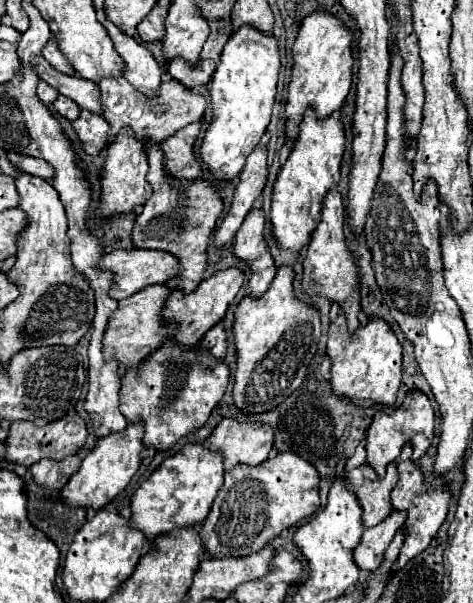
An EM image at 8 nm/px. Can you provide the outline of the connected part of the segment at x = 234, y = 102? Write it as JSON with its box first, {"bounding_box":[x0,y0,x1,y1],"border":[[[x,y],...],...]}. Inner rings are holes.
{"bounding_box":[196,26,280,182],"border":[[[242,26],[226,42],[226,46],[222,50],[222,58],[218,62],[218,68],[210,80],[212,120],[208,122],[206,134],[196,152],[198,160],[202,162],[202,170],[210,172],[212,180],[216,180],[216,182],[236,182],[238,180],[238,174],[244,170],[248,154],[258,146],[260,138],[266,132],[266,126],[270,124],[278,72],[280,72],[280,54],[278,54],[278,42],[274,36],[266,36],[266,34],[258,32],[256,28],[252,30],[252,26]]]}

